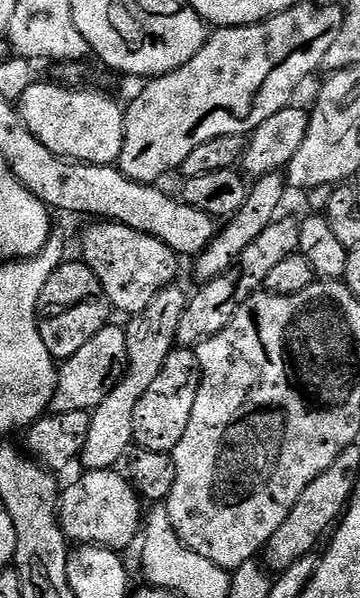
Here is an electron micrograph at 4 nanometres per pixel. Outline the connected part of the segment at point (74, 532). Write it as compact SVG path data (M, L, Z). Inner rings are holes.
M85 471L59 498L59 524L73 545L97 544L103 548L125 550L142 532L142 501L127 475L119 471Z

